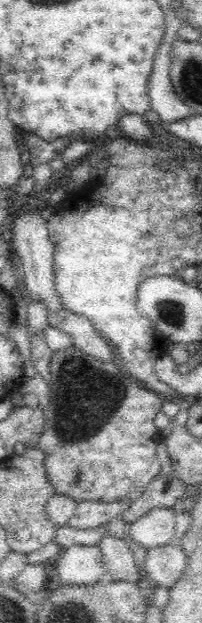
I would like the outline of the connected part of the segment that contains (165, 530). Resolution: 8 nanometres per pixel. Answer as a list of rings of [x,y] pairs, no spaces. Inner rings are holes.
[[[156,506],[137,518],[131,529],[138,544],[155,549],[175,543],[176,519],[173,508]]]

